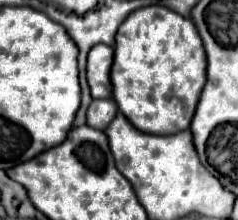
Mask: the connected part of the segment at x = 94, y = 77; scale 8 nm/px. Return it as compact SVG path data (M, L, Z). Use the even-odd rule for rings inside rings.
M97 44L91 48L87 58L87 80L91 86L93 98L109 98L111 96L111 80L109 70L113 64L113 48L105 44Z

